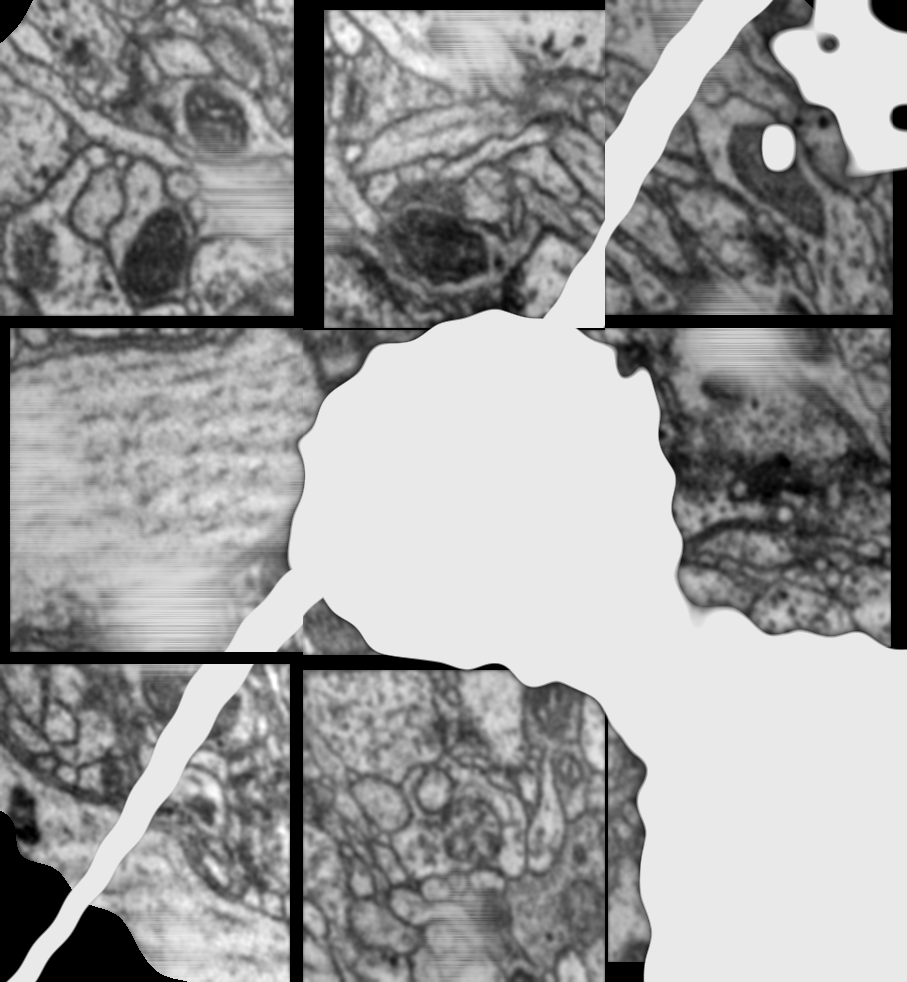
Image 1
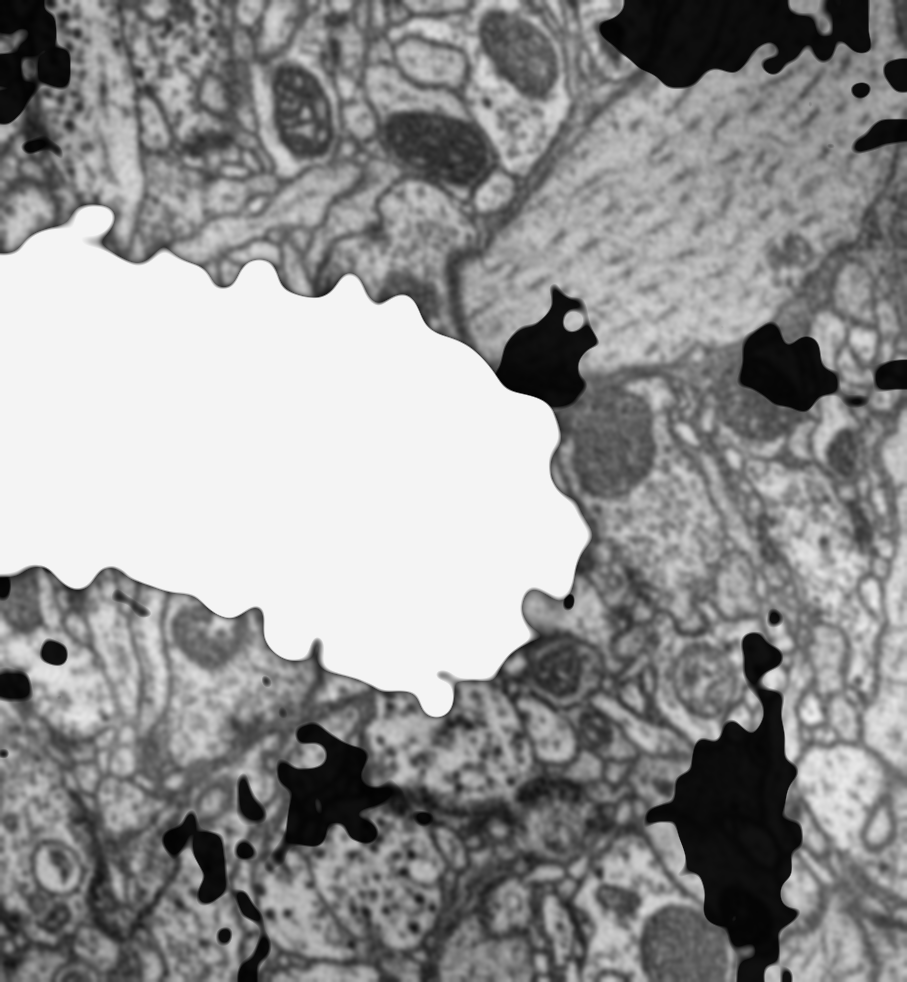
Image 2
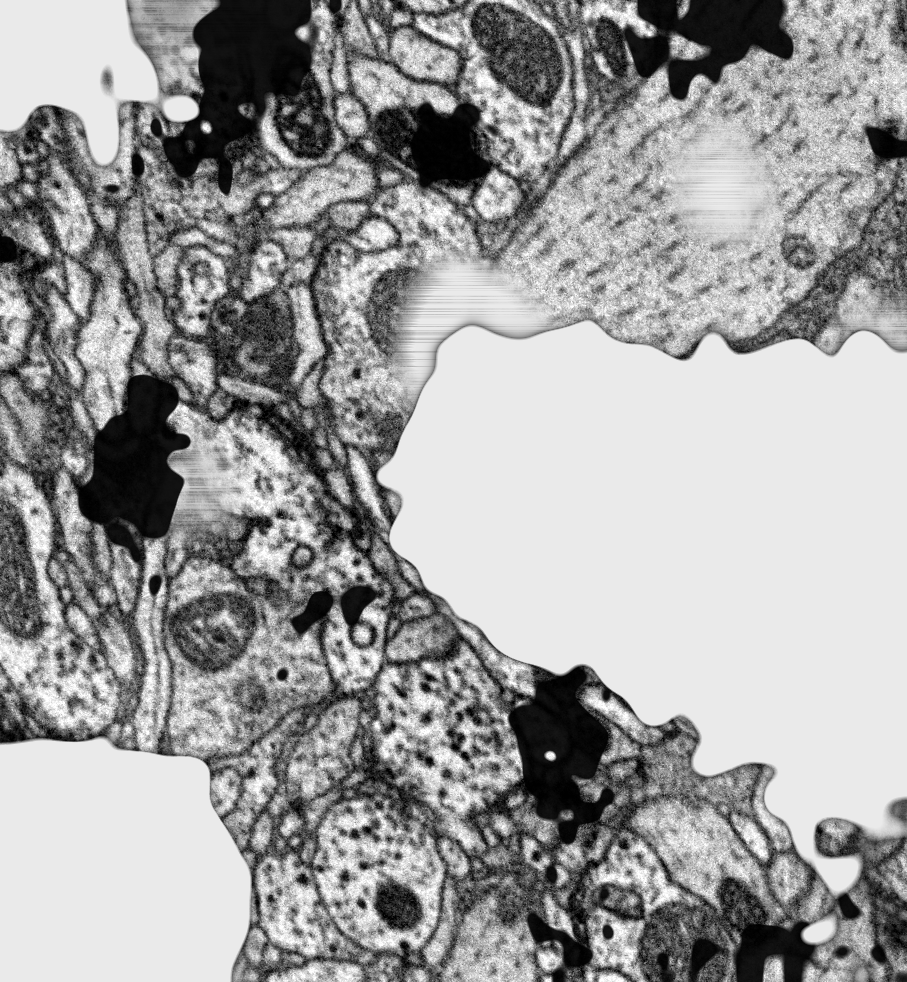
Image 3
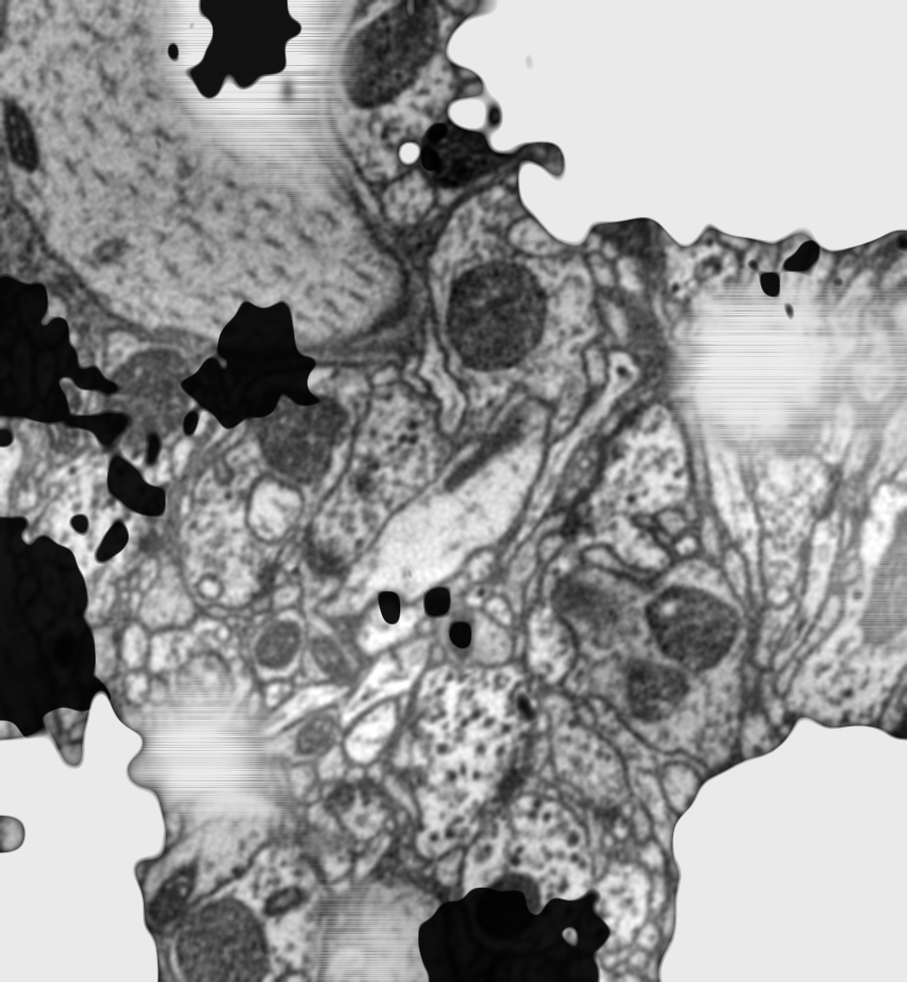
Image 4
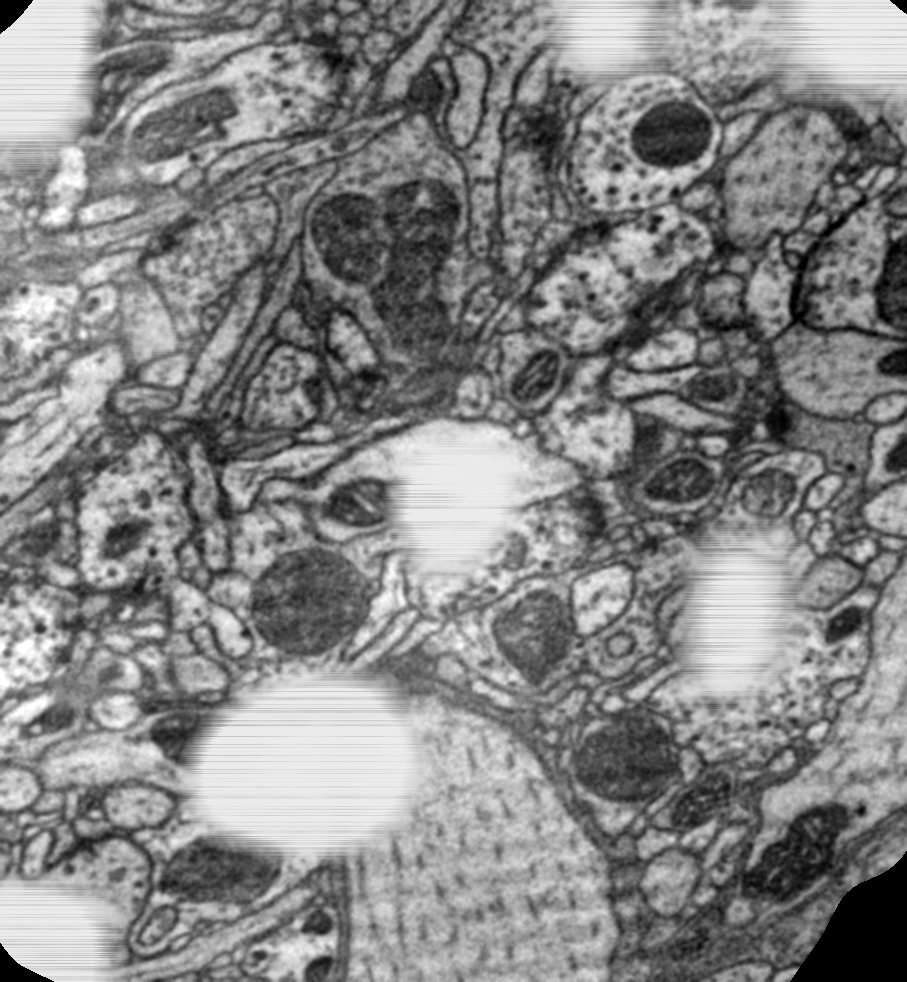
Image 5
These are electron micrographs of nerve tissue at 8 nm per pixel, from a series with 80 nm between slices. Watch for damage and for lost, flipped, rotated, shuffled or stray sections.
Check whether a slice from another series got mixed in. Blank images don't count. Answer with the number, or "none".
none

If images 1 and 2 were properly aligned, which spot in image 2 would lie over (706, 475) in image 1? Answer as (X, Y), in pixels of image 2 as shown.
(286, 675)

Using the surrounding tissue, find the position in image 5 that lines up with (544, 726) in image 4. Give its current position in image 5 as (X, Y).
(530, 251)

